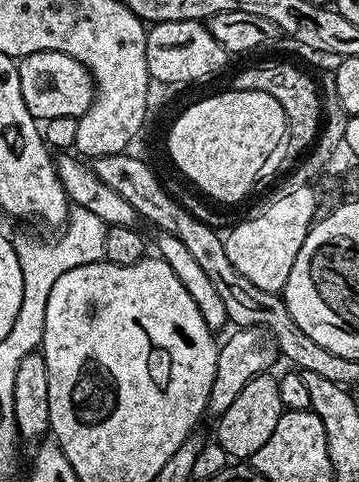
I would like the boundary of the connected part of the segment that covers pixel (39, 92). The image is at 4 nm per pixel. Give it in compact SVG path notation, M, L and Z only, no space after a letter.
M28 52L19 63L19 81L23 85L23 101L27 101L27 109L31 109L33 118L38 121L51 117L80 117L93 104L92 75L75 57L67 57L67 53Z

